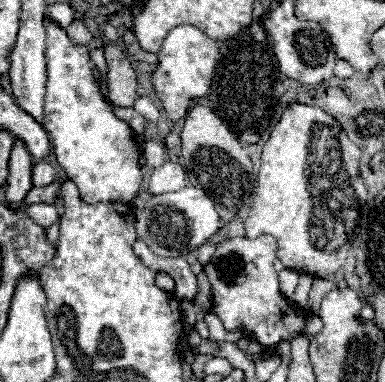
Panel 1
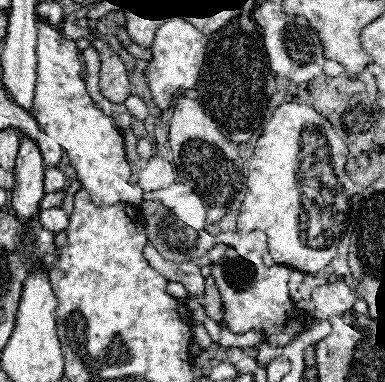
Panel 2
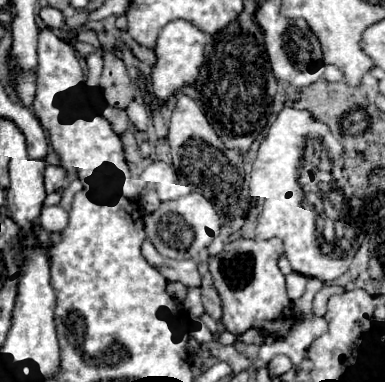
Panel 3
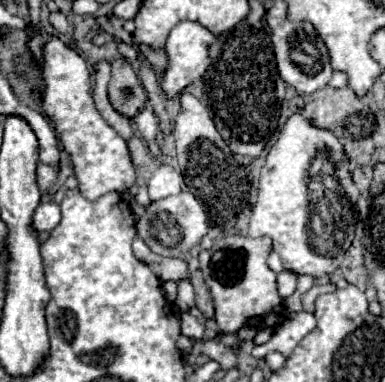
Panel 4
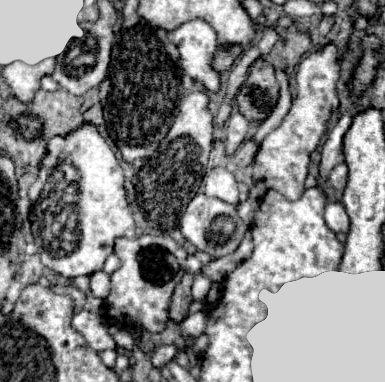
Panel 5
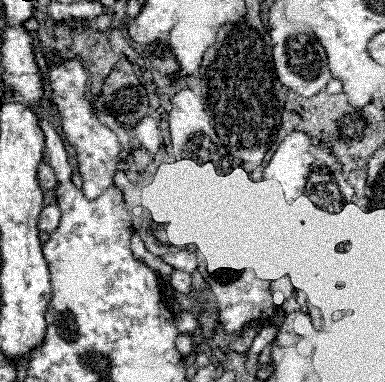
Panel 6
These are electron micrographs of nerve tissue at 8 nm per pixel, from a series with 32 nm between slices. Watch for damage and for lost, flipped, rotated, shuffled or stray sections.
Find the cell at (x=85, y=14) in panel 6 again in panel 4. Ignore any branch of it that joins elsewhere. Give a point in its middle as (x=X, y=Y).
(x=86, y=5)

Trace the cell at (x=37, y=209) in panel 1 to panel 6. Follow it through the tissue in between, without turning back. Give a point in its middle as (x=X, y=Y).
(x=49, y=220)

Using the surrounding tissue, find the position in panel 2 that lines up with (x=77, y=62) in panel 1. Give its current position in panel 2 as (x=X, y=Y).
(x=67, y=57)

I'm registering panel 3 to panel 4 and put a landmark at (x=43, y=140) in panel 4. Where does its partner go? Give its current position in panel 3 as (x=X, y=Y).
(x=35, y=137)

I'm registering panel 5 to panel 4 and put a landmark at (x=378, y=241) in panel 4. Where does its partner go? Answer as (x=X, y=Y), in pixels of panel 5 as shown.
(x=6, y=241)

